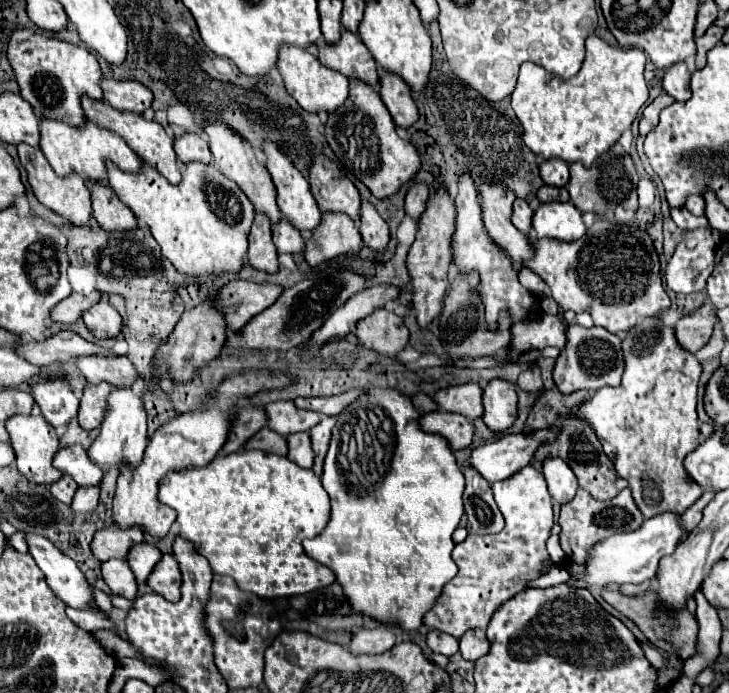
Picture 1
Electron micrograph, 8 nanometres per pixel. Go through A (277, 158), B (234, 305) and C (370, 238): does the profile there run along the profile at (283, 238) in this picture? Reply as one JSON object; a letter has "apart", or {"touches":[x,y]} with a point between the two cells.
{"A":{"touches":[291,223]},"B":"apart","C":"apart"}

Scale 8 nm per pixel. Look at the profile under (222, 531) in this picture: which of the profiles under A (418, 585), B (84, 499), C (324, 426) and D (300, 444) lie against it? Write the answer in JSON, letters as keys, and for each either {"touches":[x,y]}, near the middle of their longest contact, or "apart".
{"A":{"touches":[319,533]},"B":"apart","C":{"touches":[315,473]},"D":{"touches":[297,463]}}

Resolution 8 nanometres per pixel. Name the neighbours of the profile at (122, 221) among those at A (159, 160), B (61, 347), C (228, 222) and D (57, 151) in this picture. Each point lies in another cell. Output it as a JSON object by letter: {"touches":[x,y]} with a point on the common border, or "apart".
{"A":"apart","B":"apart","C":{"touches":[121,200]},"D":{"touches":[96,180]}}

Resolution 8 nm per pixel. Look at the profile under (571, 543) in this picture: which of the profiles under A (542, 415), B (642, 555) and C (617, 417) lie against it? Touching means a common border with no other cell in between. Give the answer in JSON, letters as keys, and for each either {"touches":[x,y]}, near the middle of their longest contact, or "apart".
{"A":{"touches":[598,499]},"B":{"touches":[611,536]},"C":{"touches":[635,503]}}

